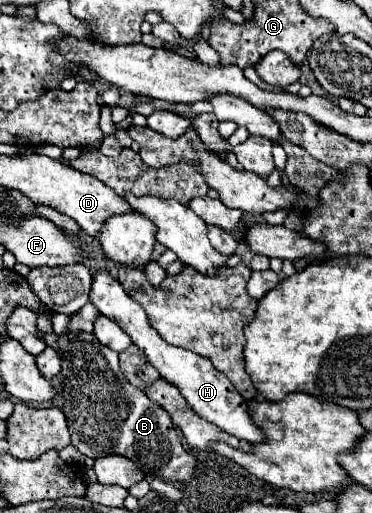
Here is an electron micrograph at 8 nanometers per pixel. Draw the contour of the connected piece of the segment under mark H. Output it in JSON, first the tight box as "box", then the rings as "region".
{"box":[89,270,263,444],"region":[[[99,270],[93,274],[93,286],[89,292],[89,300],[97,306],[97,310],[103,316],[115,320],[123,328],[123,332],[129,334],[131,342],[147,356],[147,360],[159,372],[159,376],[181,392],[181,396],[187,400],[187,404],[191,406],[193,412],[197,412],[201,418],[213,422],[221,430],[225,430],[241,440],[247,440],[251,444],[263,440],[263,434],[249,418],[247,402],[241,398],[237,388],[233,388],[233,384],[229,384],[229,380],[225,380],[225,374],[217,372],[213,368],[213,364],[209,360],[205,360],[203,356],[197,356],[189,350],[165,344],[165,340],[161,340],[161,336],[157,336],[157,332],[147,322],[145,310],[121,288],[121,284],[117,284],[117,280],[111,274],[107,274],[105,270]]]}

